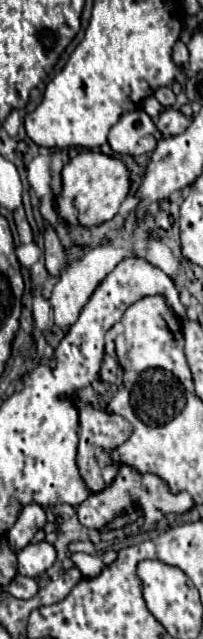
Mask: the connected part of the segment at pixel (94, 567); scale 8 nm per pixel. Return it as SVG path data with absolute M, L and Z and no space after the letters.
M77 552L71 554L71 559L85 578L98 576L102 572L102 568L104 568L104 562L97 555Z

